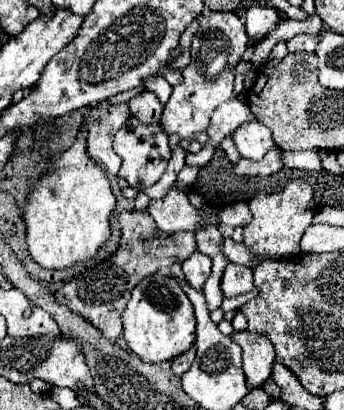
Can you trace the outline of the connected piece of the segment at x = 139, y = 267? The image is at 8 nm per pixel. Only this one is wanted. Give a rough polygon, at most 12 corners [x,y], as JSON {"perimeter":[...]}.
{"perimeter":[[122,212],[110,260],[72,278],[58,304],[116,340],[132,288],[196,250],[148,212]]}

